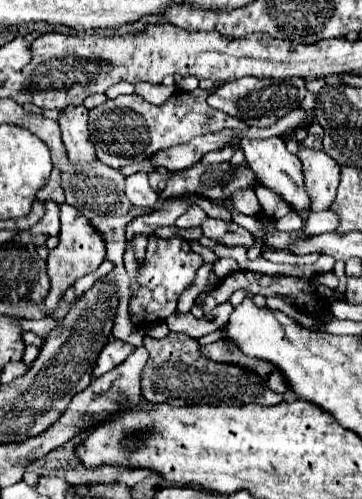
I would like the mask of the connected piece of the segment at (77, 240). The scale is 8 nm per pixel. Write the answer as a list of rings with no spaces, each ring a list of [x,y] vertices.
[[[62,204],[62,206],[60,206],[60,224],[62,224],[60,236],[58,236],[60,242],[58,242],[56,248],[50,250],[48,260],[46,260],[46,264],[48,264],[48,278],[50,278],[50,290],[48,290],[46,298],[44,298],[46,310],[54,310],[54,308],[58,306],[58,302],[64,298],[66,290],[72,288],[78,278],[82,278],[82,276],[94,272],[94,270],[102,264],[102,260],[104,260],[104,256],[106,256],[102,236],[100,236],[100,234],[90,226],[90,222],[88,222],[76,208],[72,208],[70,204]]]

